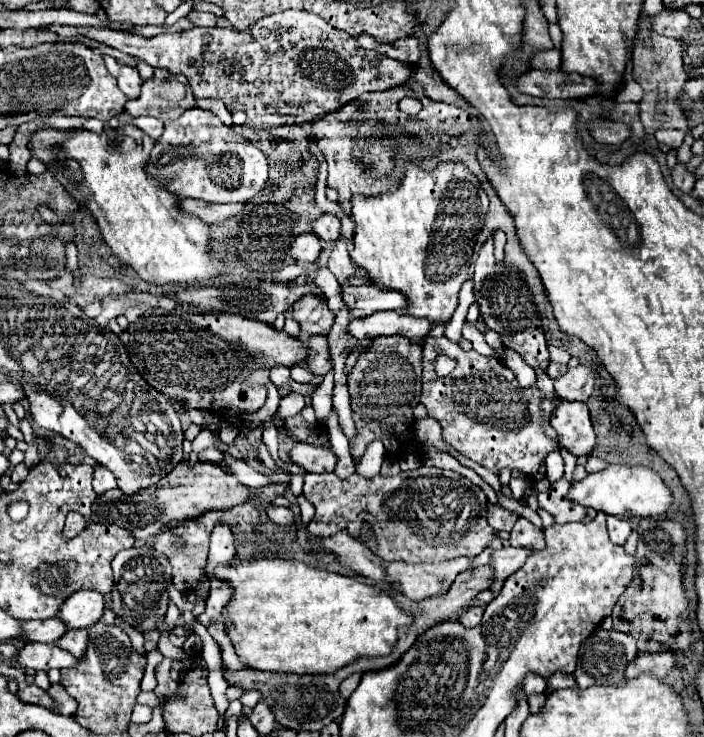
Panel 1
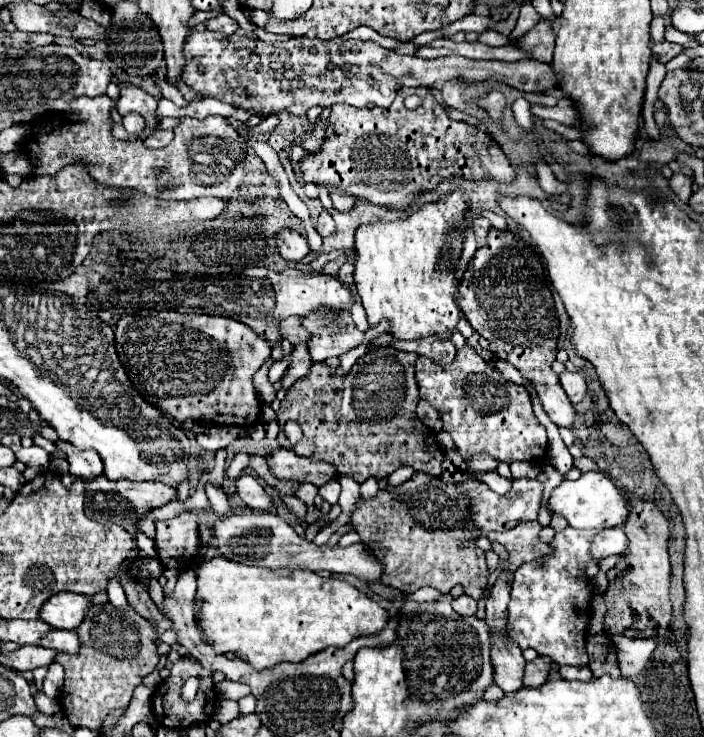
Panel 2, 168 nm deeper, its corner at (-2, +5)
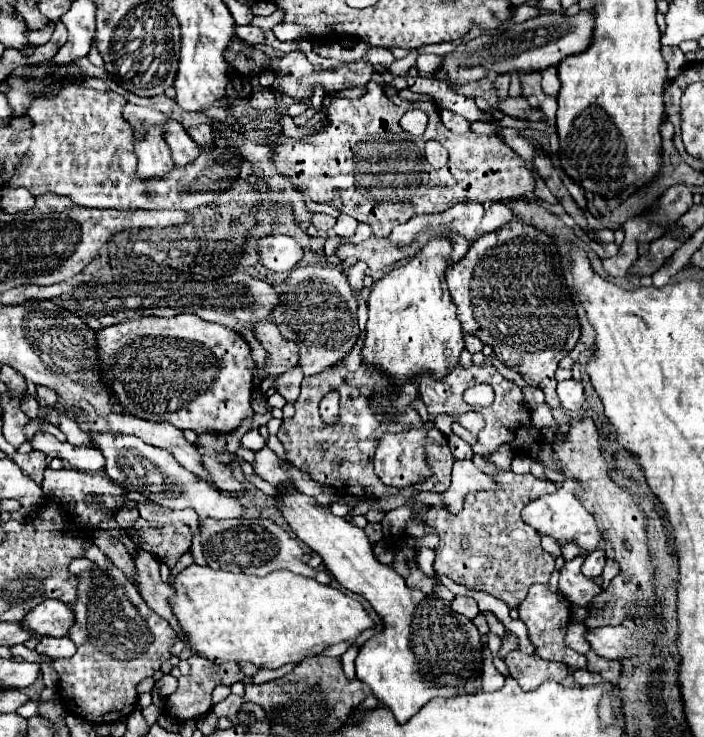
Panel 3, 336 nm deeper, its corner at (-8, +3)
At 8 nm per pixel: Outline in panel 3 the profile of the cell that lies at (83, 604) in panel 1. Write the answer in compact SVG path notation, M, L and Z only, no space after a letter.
M44 600L26 620L22 622L36 636L66 636L74 626L74 610L70 604L62 604L60 600Z

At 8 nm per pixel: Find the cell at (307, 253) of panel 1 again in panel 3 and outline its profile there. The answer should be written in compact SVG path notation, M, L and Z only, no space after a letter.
M278 234L278 236L264 236L258 244L260 260L266 268L274 272L290 272L302 260L302 246L294 236Z

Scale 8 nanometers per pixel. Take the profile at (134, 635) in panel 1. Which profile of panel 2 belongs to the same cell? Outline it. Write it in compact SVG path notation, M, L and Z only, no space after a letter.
M112 576L112 578L108 580L108 588L106 588L106 592L108 592L108 600L110 600L110 604L116 606L118 610L124 610L124 606L128 606L126 594L124 594L124 590L122 590L122 586L120 586L120 582L118 582L116 576Z

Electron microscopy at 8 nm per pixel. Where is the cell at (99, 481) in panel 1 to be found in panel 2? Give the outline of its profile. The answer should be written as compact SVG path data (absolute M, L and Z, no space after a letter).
M58 440L56 446L66 456L68 464L70 464L70 474L82 476L82 478L92 478L92 476L100 476L104 472L104 464L102 464L100 456L96 454L96 450L78 450L76 446L62 442L62 440Z

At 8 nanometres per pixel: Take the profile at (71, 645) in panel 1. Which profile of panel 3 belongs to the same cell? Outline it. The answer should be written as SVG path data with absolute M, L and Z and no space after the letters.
M42 636L38 640L38 646L36 646L38 652L42 654L48 654L50 658L70 658L76 654L76 644L68 638L68 636L62 636L62 638L52 638L52 636Z

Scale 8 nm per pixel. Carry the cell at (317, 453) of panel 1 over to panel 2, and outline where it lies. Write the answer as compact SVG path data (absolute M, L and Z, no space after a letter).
M274 448L268 452L268 466L272 474L278 480L292 480L292 482L312 482L314 486L324 486L328 480L336 476L334 466L326 462L316 462L308 458L296 456L292 450L284 448Z

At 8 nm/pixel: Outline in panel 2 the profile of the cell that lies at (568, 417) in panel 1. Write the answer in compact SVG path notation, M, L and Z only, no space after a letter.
M490 228L486 244L476 250L464 270L456 302L474 332L490 342L488 350L500 360L510 362L534 384L550 420L556 426L572 428L576 412L568 402L558 376L550 368L558 352L556 344L560 336L560 322L558 314L550 310L556 308L552 300L552 286L536 248L522 240L518 230Z

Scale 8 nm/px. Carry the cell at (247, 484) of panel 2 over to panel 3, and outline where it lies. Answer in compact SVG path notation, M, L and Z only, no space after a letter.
M204 456L204 466L210 470L212 478L214 478L214 484L218 490L226 490L230 494L242 494L246 492L244 484L238 482L234 476L232 476L232 470L224 464L220 464L216 458L212 456Z

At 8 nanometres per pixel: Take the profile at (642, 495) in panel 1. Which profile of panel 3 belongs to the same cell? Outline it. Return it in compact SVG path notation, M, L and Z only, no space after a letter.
M556 490L556 492L552 492L552 494L546 494L546 496L542 496L540 498L540 516L538 516L538 500L534 500L534 502L530 502L526 508L524 508L524 512L522 512L522 520L526 522L526 524L530 524L532 528L536 528L540 534L548 534L548 536L552 536L554 540L574 540L580 548L584 548L584 550L594 550L594 548L598 548L600 546L600 542L604 540L604 536L602 536L602 532L598 530L598 526L596 526L596 520L594 520L594 516L590 516L590 512L582 506L582 502L578 500L578 496L576 494L572 494L572 492L562 492L562 490Z

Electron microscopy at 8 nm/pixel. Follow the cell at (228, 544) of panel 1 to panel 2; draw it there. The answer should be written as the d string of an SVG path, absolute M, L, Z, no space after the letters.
M206 482L204 490L206 490L206 496L208 496L208 500L210 500L210 504L212 504L216 516L228 516L230 504L228 504L228 498L226 498L222 486L216 486L216 484Z

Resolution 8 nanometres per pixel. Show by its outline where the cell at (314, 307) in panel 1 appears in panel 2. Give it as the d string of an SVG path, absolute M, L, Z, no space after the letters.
M290 316L286 320L278 322L278 334L286 340L292 342L292 346L298 346L302 342L306 342L308 332L302 328L302 318L300 316Z

